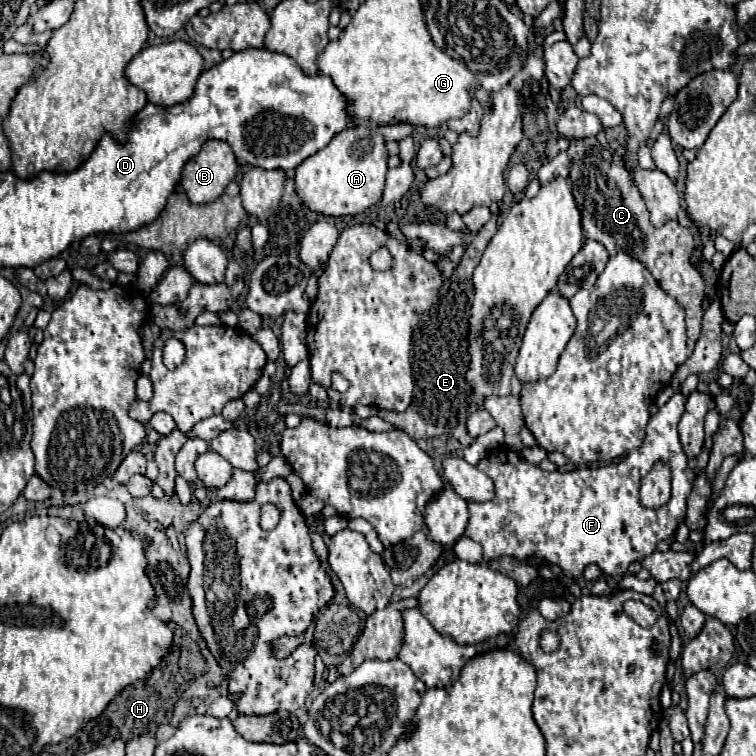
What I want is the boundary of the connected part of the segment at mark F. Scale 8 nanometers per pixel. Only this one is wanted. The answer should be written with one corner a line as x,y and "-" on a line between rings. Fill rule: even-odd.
674,393
672,399
654,413
646,425
644,443
626,455
620,463
596,467
596,469
576,469
576,471
540,471
536,465
526,463
516,451
508,447
498,447
490,451
477,467
484,472
496,487
496,497
488,503
468,503
470,519
466,527
466,537
478,541
484,547
484,561
510,555
516,559
526,559
536,555
538,559
546,559
548,563
558,565
566,577
580,577
584,567
594,563
600,567
604,575
624,575
634,561
642,561
658,549
660,541
672,537
678,525
686,517
686,497
692,489
694,471
688,467
688,457
682,451
678,439
678,421
684,413
686,397
682,393
-
654,461
666,461
672,469
672,497
660,509
646,509
638,503
638,487
640,479
652,469

